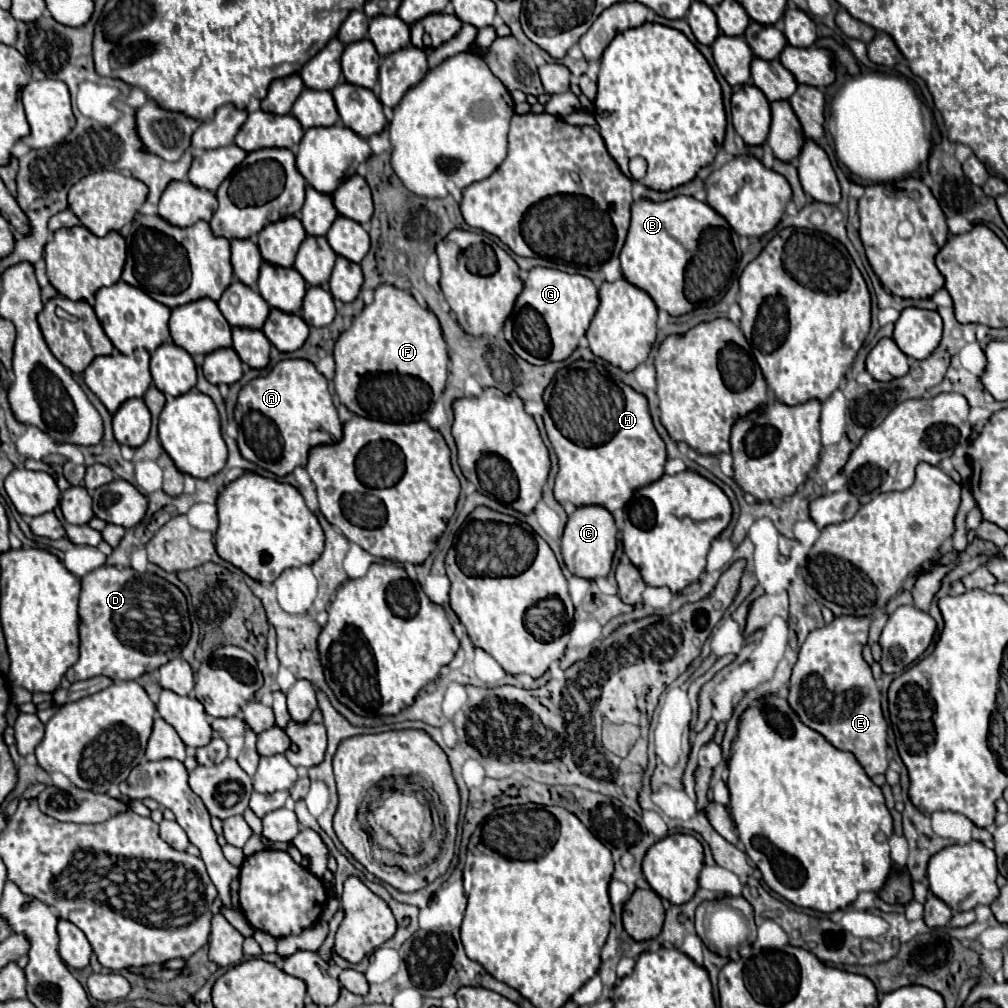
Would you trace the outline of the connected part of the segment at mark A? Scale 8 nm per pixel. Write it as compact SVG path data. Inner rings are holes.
M304 359L280 361L270 375L250 381L238 395L234 419L242 427L246 445L254 453L252 463L274 477L286 477L296 467L304 467L312 447L332 445L342 439L342 425L328 391L328 381Z

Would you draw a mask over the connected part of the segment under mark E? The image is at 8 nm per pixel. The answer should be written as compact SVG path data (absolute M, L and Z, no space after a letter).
M836 617L830 625L812 631L792 669L788 703L806 727L818 731L836 749L854 753L866 775L874 777L888 769L888 725L880 707L880 691L870 665L862 657L862 647L868 641L868 627L870 619L866 617Z

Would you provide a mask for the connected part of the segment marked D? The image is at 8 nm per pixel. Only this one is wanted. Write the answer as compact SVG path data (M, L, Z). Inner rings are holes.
M98 567L90 571L82 579L82 593L80 593L80 659L76 665L72 665L66 673L66 679L70 683L92 679L98 675L110 677L112 681L132 681L138 679L144 673L150 673L158 669L160 665L168 663L170 659L178 657L182 647L190 639L190 617L188 617L188 607L186 607L186 597L182 595L180 589L170 585L168 581L150 575L148 573L148 585L146 577L140 575L134 569L116 569L116 567Z

